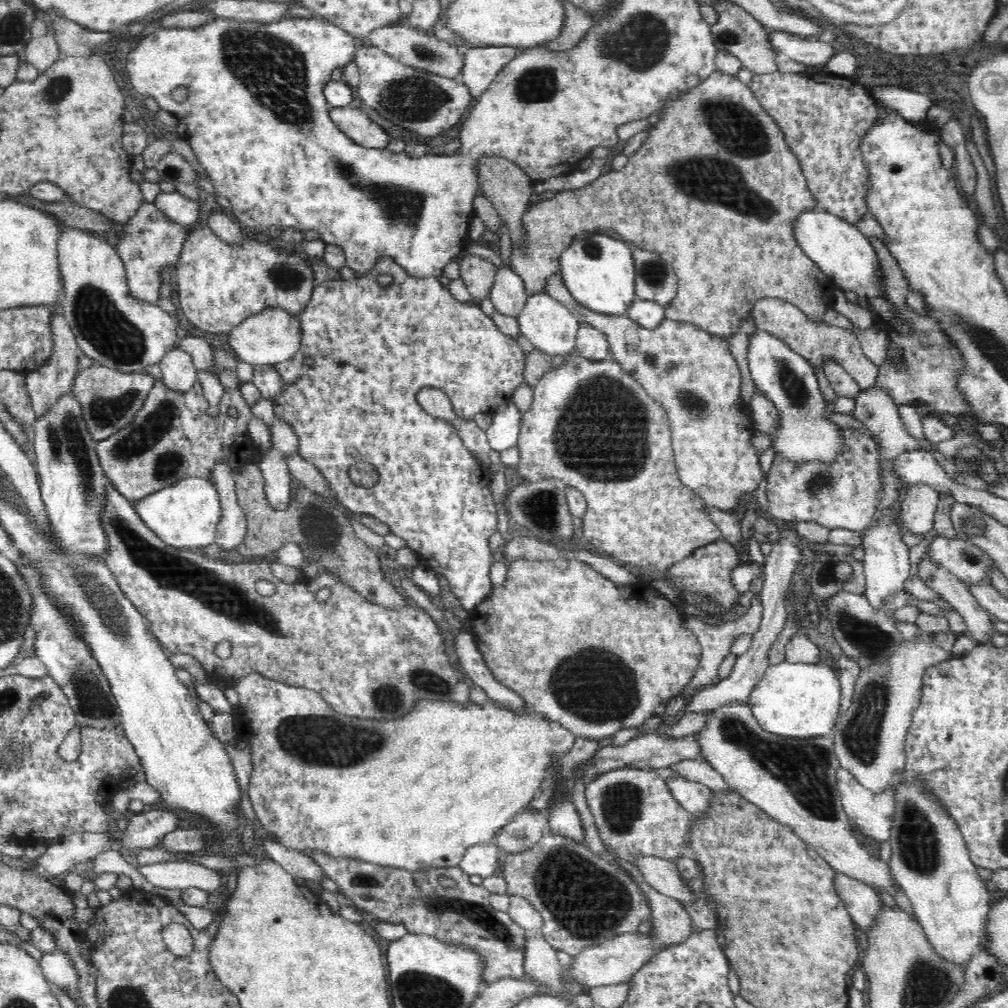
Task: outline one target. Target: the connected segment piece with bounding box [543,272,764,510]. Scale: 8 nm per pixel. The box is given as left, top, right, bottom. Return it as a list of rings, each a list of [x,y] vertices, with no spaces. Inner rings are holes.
[[[560,272],[547,277],[543,288],[546,294],[565,305],[579,324],[586,324],[602,332],[607,338],[614,362],[634,377],[654,400],[662,404],[673,430],[675,467],[682,484],[693,489],[705,505],[716,506],[720,510],[736,508],[740,496],[758,488],[764,472],[760,468],[759,456],[756,456],[750,444],[750,436],[755,433],[754,424],[748,405],[740,397],[740,370],[725,338],[708,335],[700,328],[674,320],[662,320],[657,328],[650,330],[640,327],[626,314],[606,315],[593,312],[574,300]]]

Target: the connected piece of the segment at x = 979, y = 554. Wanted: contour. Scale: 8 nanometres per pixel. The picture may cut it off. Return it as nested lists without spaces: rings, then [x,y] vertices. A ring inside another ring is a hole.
[[[935,536],[927,547],[927,556],[931,558],[933,564],[937,564],[942,568],[946,568],[952,575],[956,576],[960,581],[977,585],[978,582],[986,582],[988,584],[988,576],[986,572],[994,566],[994,557],[982,548],[978,548],[968,540],[956,538],[948,539],[946,537]]]

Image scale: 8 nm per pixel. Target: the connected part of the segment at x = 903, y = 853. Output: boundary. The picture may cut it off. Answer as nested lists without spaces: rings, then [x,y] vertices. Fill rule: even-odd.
[[[923,780],[916,782],[900,782],[894,788],[894,816],[891,824],[891,836],[888,842],[892,847],[889,868],[904,889],[914,909],[917,922],[922,925],[930,944],[937,953],[954,963],[968,964],[970,957],[979,948],[983,938],[983,926],[987,924],[990,913],[990,892],[984,885],[984,879],[977,873],[977,866],[969,856],[966,842],[962,839],[960,825],[954,821],[949,810],[942,806],[933,788]]]

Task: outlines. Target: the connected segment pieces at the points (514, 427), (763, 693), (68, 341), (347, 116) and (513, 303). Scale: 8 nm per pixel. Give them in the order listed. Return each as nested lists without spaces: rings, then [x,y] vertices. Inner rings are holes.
[[[510,400],[500,404],[492,413],[492,422],[485,431],[492,449],[501,451],[518,444],[522,414]]]
[[[784,660],[769,665],[746,703],[762,730],[772,735],[794,739],[829,736],[840,715],[841,684],[828,661],[790,663]]]
[[[55,312],[51,316],[51,335],[54,350],[52,350],[50,360],[38,371],[25,374],[29,399],[38,417],[42,416],[47,409],[50,409],[50,406],[55,404],[55,401],[58,400],[62,393],[72,389],[73,380],[76,379],[78,372],[81,371],[80,367],[78,367],[78,360],[81,358],[82,352],[79,350],[75,335],[65,318],[55,314]]]
[[[349,106],[331,107],[329,115],[342,132],[364,148],[382,150],[386,148],[390,140],[386,131],[360,109]]]
[[[498,268],[494,284],[490,289],[489,298],[497,312],[517,318],[526,305],[529,294],[526,293],[525,281],[510,268]]]

